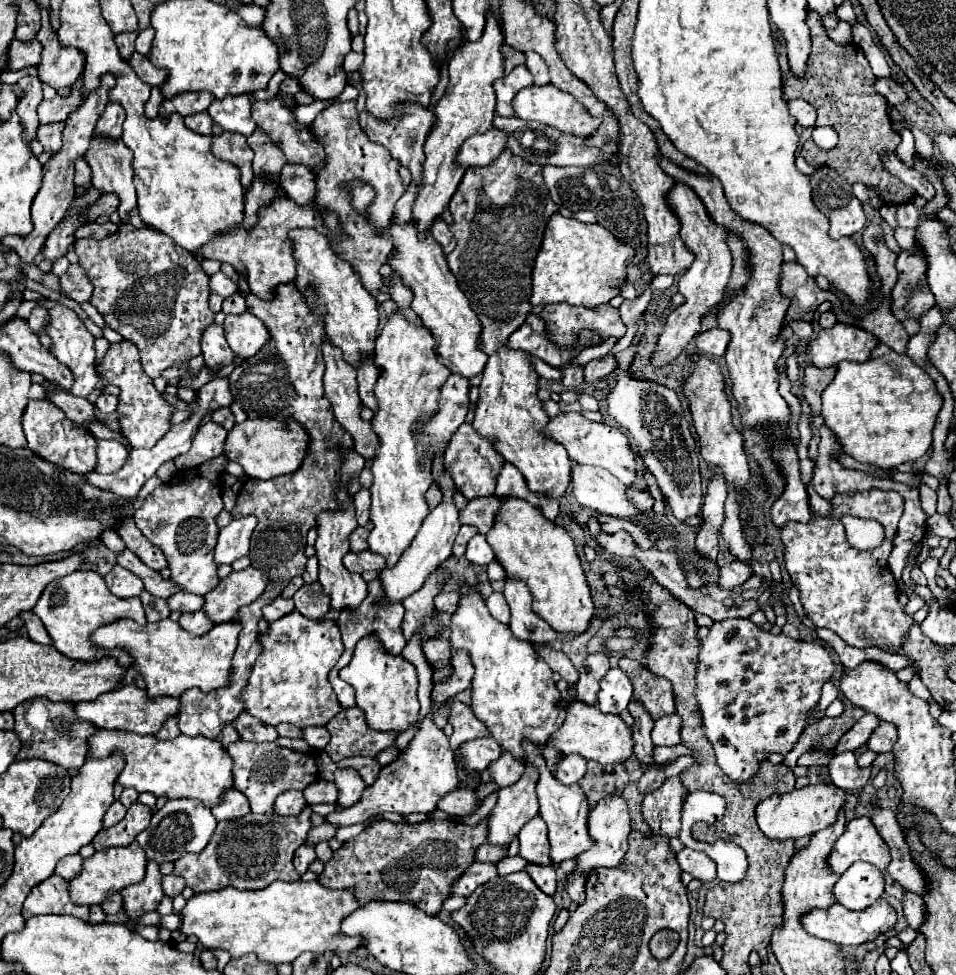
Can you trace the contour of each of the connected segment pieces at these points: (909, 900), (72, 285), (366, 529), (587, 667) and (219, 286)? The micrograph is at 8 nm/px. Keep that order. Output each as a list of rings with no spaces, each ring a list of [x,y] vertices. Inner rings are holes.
[[[906,890],[904,898],[902,898],[902,908],[904,908],[904,916],[906,916],[910,928],[918,930],[920,924],[924,922],[924,900],[922,900],[922,896]]]
[[[70,264],[66,274],[60,276],[60,292],[62,296],[74,300],[76,304],[84,304],[92,296],[92,282],[88,280],[86,270],[80,264]]]
[[[372,524],[354,528],[354,532],[350,534],[350,550],[352,552],[368,550],[368,534],[370,534],[370,530],[372,530]]]
[[[600,650],[594,654],[588,654],[582,668],[580,668],[580,678],[576,682],[576,694],[578,700],[594,706],[598,700],[598,688],[600,688],[600,680],[604,678],[604,674],[610,670],[608,664],[608,650]]]
[[[218,272],[218,274],[210,276],[210,290],[214,290],[216,294],[228,298],[228,296],[232,296],[232,294],[238,292],[238,286],[224,272]]]

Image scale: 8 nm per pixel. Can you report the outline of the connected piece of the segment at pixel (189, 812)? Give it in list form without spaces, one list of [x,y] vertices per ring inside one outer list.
[[[168,800],[162,810],[152,816],[150,826],[138,834],[138,844],[146,852],[150,860],[174,862],[188,852],[202,852],[210,842],[216,828],[216,818],[212,816],[210,808],[200,804],[198,800]]]

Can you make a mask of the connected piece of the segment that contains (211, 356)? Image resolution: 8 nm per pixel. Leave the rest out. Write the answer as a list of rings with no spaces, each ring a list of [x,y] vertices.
[[[210,324],[210,328],[206,328],[206,330],[202,332],[200,344],[202,344],[202,356],[204,356],[208,368],[214,368],[214,366],[224,368],[224,366],[228,366],[228,364],[234,360],[234,356],[236,356],[236,354],[228,348],[228,344],[226,344],[222,324]]]

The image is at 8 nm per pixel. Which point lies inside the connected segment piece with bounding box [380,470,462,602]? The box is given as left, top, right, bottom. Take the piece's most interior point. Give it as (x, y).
(433, 544)

